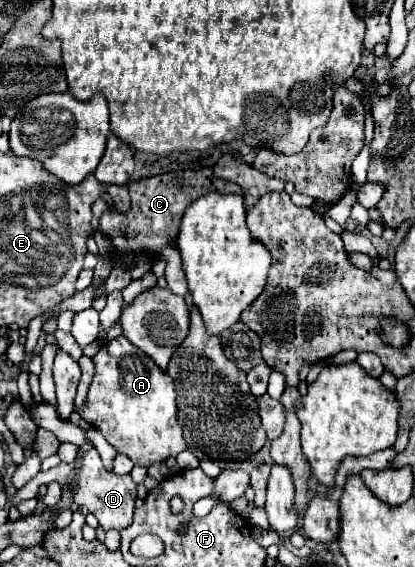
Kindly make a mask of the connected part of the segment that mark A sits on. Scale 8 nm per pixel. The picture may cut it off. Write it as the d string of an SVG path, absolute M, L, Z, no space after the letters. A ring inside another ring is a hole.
M124 335L104 343L100 351L92 357L94 361L94 379L88 391L88 401L82 411L82 417L94 425L96 429L102 431L106 441L116 447L118 453L124 453L126 457L132 459L134 465L148 467L156 461L166 461L170 455L178 455L184 451L188 445L184 441L182 427L176 421L176 391L174 391L174 381L172 377L160 369L144 351L134 347Z

